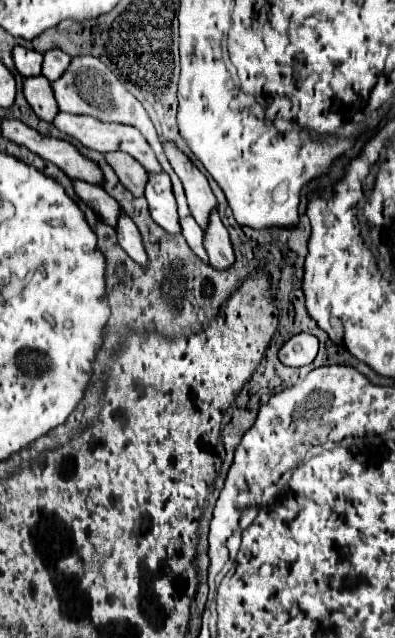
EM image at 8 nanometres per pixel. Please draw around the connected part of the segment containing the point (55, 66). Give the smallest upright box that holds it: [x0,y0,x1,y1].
[43,48,71,80]

